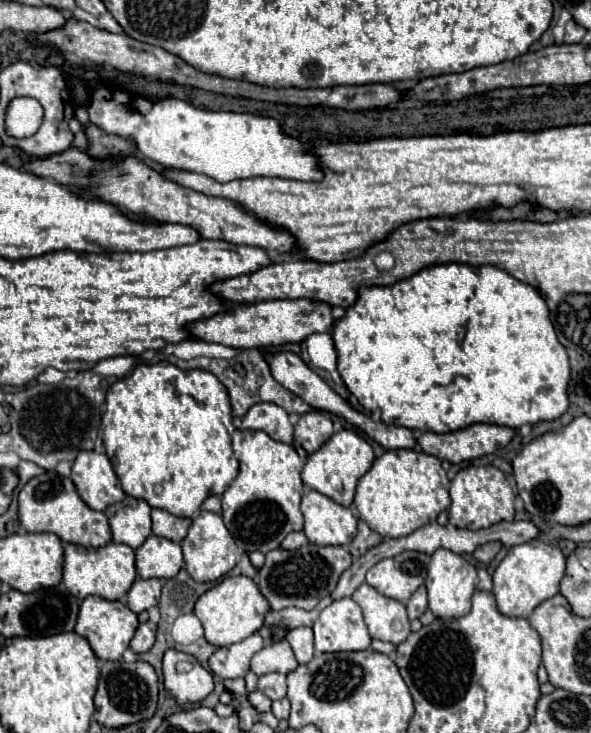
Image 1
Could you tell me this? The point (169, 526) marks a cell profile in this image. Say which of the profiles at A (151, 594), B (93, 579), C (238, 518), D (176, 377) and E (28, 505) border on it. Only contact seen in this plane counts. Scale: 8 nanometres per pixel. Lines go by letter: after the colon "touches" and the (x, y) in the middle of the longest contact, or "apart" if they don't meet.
A: apart
B: apart
C: apart
D: touches (170, 512)
E: apart

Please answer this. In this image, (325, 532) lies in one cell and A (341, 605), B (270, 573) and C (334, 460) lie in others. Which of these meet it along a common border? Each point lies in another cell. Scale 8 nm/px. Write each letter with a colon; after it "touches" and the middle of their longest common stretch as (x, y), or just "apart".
A: apart
B: touches (327, 545)
C: touches (328, 496)

